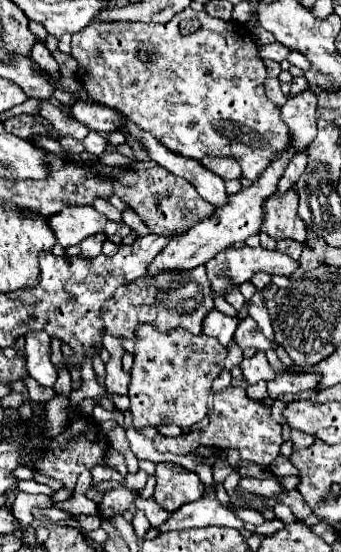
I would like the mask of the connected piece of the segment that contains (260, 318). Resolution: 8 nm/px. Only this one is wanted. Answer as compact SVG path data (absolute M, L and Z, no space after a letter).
M256 291L254 297L248 301L248 315L252 319L256 319L256 323L260 325L262 333L274 343L274 329L272 329L272 321L270 321L270 315L268 315L268 309L264 305L264 295L262 291Z

